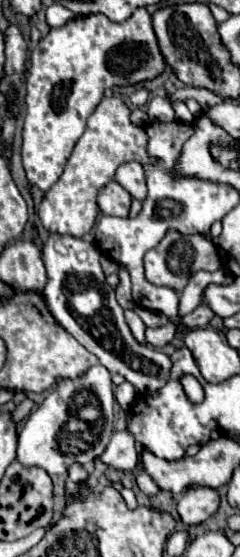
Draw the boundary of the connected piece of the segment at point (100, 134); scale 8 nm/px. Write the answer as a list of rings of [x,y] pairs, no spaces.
[[[104,97],[96,107],[96,111],[88,117],[86,131],[76,141],[74,151],[66,161],[64,173],[60,175],[56,185],[52,185],[46,191],[40,203],[42,225],[50,233],[72,235],[72,237],[84,237],[86,233],[90,233],[98,217],[96,193],[100,187],[104,187],[108,181],[114,179],[118,165],[128,161],[138,161],[142,165],[156,163],[156,159],[150,157],[146,145],[148,145],[148,133],[142,127],[132,125],[130,109],[126,107],[126,103],[118,97]]]

